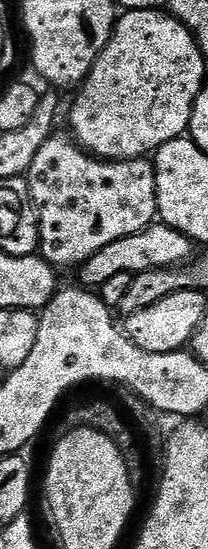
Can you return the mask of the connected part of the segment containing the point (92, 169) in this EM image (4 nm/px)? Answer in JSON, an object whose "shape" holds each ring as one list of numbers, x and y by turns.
{"shape":[[50,136,24,177,38,214,40,255,58,270,77,269,104,246,140,234,158,214,156,178,149,159,100,160,66,136]]}

